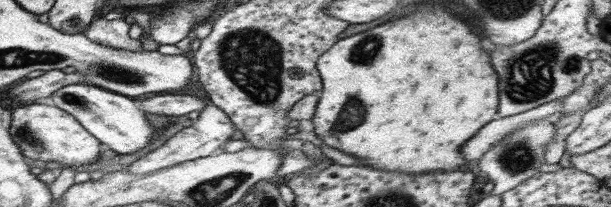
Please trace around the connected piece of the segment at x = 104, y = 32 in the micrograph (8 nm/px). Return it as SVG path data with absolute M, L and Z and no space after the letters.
M98 18L91 21L83 33L90 42L95 42L100 46L127 50L128 52L143 52L140 42L127 35L127 31L132 26L125 23L123 18L114 20Z

